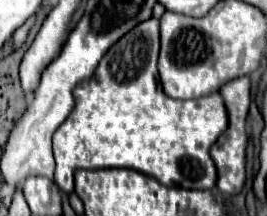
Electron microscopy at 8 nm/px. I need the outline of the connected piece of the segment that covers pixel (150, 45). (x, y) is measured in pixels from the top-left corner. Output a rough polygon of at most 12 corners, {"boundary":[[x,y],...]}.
{"boundary":[[151,17],[77,85],[55,181],[135,169],[213,189],[221,95],[177,101]]}

